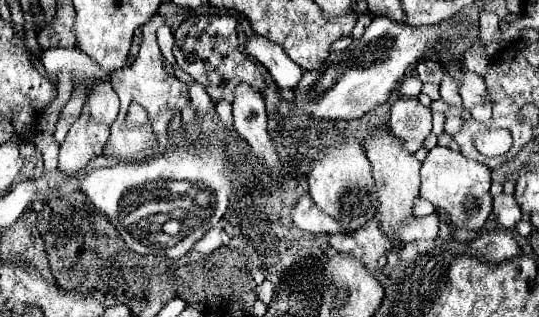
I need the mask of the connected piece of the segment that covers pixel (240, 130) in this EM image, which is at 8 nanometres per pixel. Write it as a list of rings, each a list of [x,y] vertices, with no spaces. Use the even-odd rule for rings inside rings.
[[[239,84],[235,88],[233,100],[233,122],[237,134],[249,144],[253,156],[271,172],[279,172],[277,150],[267,134],[267,114],[265,102],[259,90],[249,84]]]

